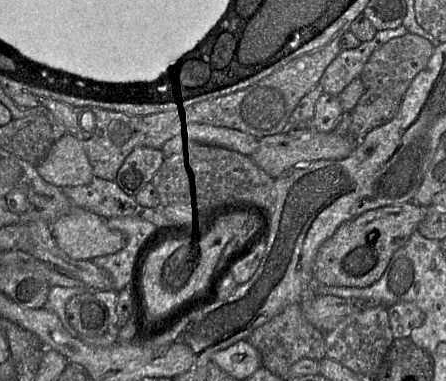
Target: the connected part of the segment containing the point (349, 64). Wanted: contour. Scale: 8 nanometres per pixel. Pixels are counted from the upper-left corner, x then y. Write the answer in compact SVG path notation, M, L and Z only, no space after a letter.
M402 25L395 29L377 31L375 36L357 48L342 50L328 65L319 84L324 93L338 96L355 78L360 78L372 53L389 40L403 36L408 30Z

